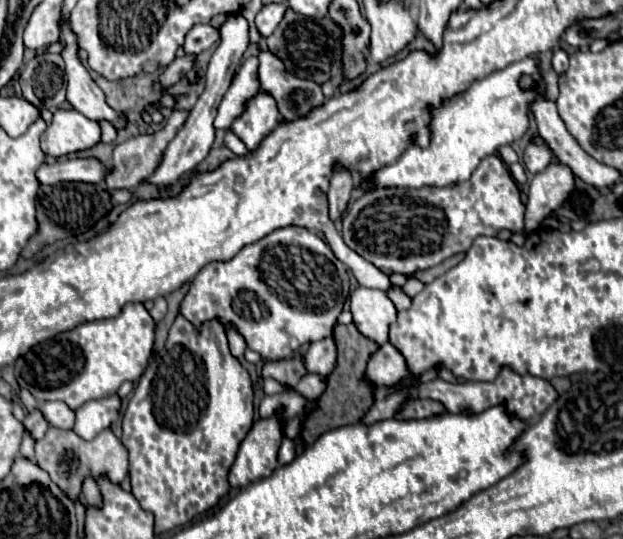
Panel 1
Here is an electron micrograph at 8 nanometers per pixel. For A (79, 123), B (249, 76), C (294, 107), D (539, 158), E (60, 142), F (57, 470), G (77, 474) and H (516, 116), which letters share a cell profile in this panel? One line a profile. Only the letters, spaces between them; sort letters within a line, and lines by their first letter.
A E
B
C
D
F G
H

